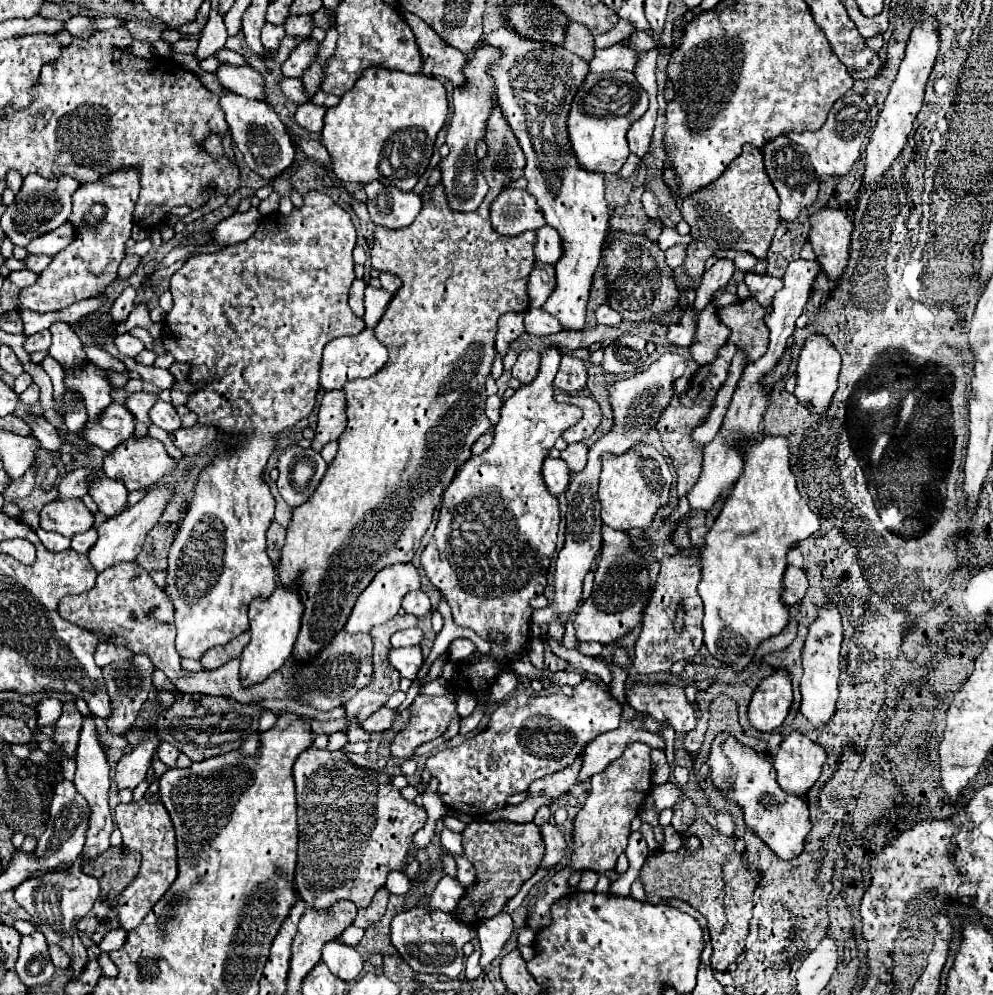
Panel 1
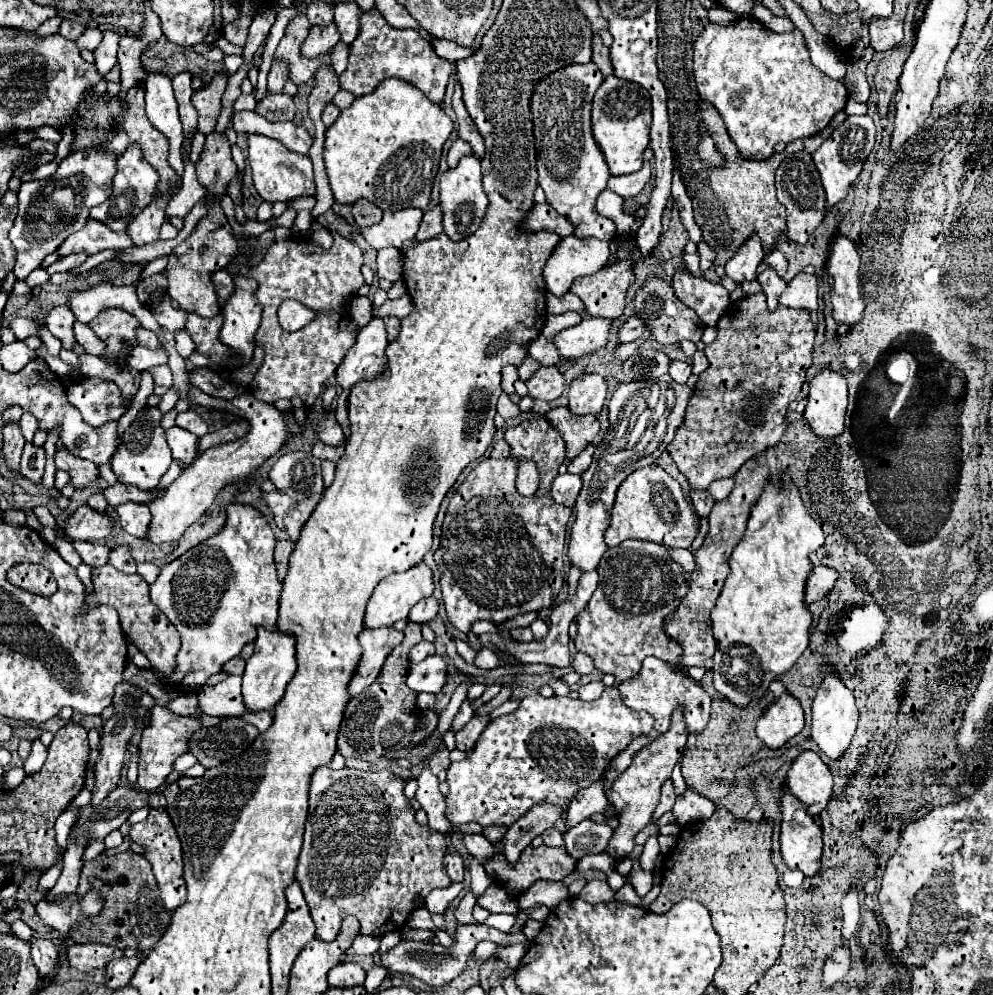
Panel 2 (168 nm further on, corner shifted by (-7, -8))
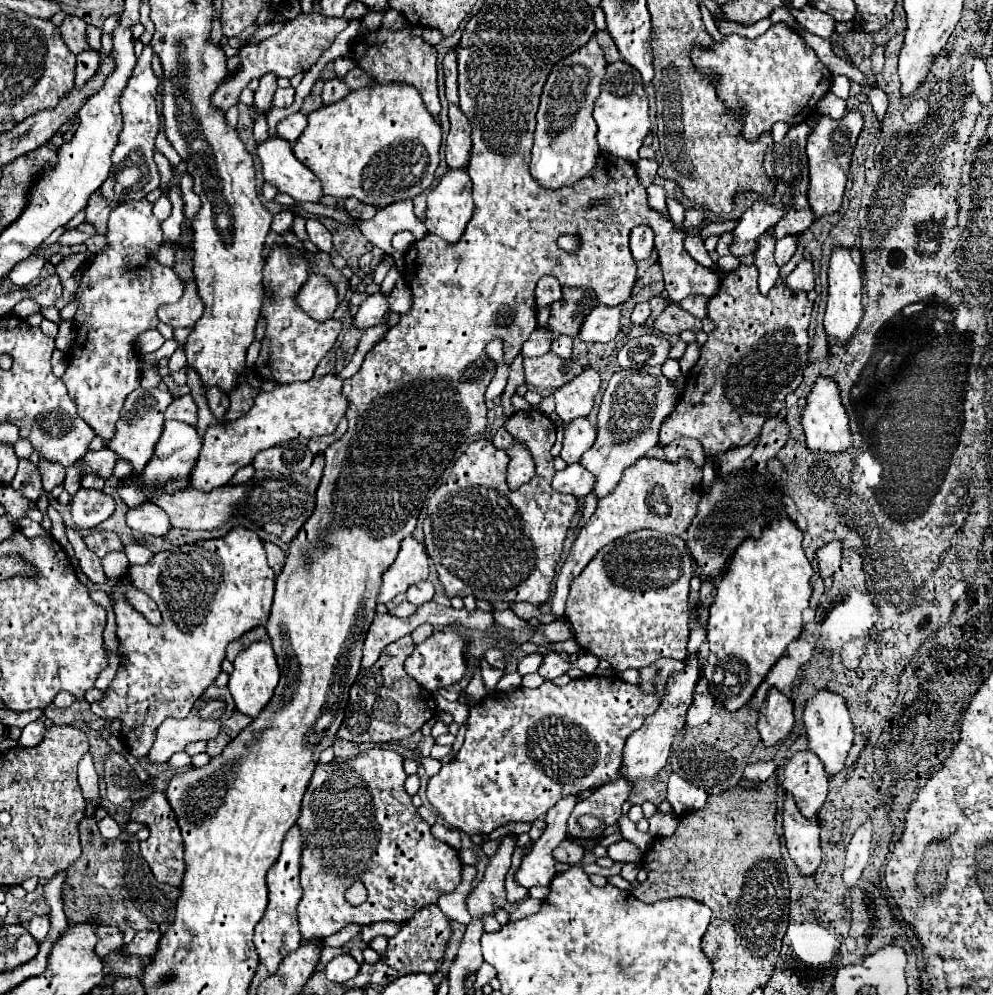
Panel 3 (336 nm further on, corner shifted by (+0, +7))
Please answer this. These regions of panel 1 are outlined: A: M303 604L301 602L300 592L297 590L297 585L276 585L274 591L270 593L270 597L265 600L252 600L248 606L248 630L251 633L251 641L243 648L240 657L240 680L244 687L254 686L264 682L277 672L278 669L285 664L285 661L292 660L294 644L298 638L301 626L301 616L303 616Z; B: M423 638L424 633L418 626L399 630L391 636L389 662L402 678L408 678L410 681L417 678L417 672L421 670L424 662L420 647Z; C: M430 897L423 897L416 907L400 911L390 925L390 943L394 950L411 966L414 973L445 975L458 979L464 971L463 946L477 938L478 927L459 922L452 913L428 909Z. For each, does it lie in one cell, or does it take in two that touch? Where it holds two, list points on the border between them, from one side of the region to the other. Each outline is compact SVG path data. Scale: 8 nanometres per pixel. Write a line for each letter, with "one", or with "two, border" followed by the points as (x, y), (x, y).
A: one
B: two, border (419, 645), (405, 646), (392, 648)
C: one

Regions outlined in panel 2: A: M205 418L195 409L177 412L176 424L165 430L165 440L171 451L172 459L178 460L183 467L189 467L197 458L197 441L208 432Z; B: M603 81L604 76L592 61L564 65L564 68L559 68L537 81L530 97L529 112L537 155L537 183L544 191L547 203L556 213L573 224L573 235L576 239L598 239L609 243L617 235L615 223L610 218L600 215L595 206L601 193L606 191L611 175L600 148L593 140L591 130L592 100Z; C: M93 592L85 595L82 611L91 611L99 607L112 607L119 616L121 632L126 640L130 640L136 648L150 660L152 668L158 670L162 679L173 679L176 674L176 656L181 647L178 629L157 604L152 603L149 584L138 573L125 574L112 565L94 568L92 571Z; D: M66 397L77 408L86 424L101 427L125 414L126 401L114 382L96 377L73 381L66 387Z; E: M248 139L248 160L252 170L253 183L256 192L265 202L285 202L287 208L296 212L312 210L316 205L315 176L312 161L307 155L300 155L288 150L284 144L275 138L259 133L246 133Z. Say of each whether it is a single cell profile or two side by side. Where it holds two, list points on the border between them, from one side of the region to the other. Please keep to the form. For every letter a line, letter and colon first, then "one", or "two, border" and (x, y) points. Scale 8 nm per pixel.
A: two, border (175, 425), (191, 431), (198, 438)
B: one
C: one
D: one
E: two, border (313, 197), (300, 195), (286, 203)

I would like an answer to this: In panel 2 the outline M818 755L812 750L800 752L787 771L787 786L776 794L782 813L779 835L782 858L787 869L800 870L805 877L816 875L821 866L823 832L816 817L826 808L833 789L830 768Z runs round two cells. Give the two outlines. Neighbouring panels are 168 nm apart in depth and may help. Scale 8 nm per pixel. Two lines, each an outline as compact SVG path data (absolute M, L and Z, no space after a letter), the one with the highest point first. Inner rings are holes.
M812 750L800 752L786 777L786 787L815 818L826 808L833 789L830 768L818 755Z
M783 787L776 800L780 802L780 812L782 813L782 823L780 824L780 852L782 858L790 870L800 870L805 877L813 877L818 873L821 866L823 852L823 832L819 826L819 821L807 812L804 804L797 800L788 787Z

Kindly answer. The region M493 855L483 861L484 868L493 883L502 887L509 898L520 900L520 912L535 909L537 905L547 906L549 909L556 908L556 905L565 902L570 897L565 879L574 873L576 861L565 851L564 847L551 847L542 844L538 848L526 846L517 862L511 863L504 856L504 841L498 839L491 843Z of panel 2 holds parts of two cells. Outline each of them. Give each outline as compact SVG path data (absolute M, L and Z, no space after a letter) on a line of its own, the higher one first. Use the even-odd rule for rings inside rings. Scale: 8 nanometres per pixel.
M498 839L495 843L491 843L493 847L493 855L487 857L483 861L484 868L488 876L492 878L493 883L502 887L508 894L509 898L520 900L521 895L531 888L532 884L537 880L563 881L572 873L574 873L576 861L565 851L564 847L551 847L542 844L538 848L532 848L531 845L526 846L517 862L511 863L504 856L504 841Z
M537 880L528 891L520 897L520 912L535 909L537 905L547 906L549 909L565 902L570 897L568 887L563 881Z

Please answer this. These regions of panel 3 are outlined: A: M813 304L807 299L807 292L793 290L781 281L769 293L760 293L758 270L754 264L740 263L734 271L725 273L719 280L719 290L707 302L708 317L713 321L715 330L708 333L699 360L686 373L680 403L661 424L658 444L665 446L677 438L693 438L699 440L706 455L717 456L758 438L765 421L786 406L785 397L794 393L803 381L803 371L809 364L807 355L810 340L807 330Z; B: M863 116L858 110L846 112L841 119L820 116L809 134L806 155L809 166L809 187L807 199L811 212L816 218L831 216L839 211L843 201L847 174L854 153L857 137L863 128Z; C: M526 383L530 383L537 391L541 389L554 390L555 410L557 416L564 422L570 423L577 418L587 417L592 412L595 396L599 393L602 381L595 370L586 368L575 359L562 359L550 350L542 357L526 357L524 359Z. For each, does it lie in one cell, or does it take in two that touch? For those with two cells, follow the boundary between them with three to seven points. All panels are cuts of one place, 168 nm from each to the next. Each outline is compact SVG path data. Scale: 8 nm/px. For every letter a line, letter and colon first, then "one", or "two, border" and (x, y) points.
A: one
B: one
C: two, border (584, 371), (567, 384), (554, 390)

